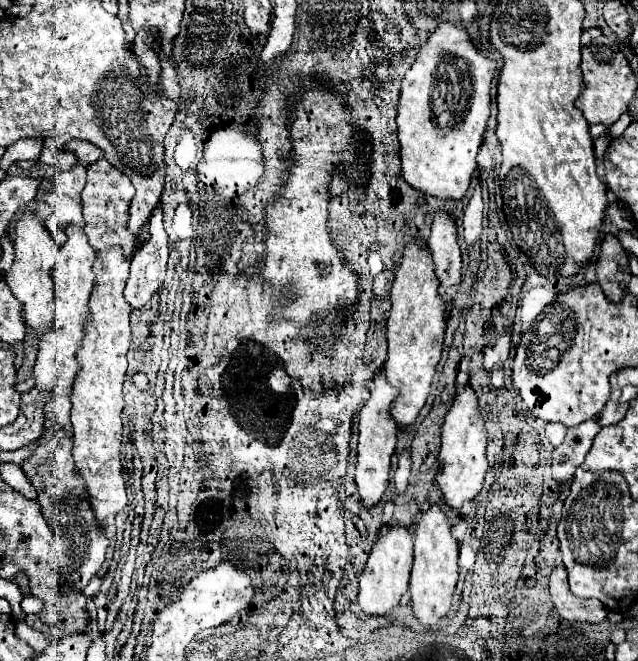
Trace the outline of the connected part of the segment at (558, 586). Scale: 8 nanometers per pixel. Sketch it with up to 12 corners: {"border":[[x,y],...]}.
{"border":[[565,567],[553,569],[549,591],[565,621],[601,623],[607,617],[597,599],[569,591]]}

